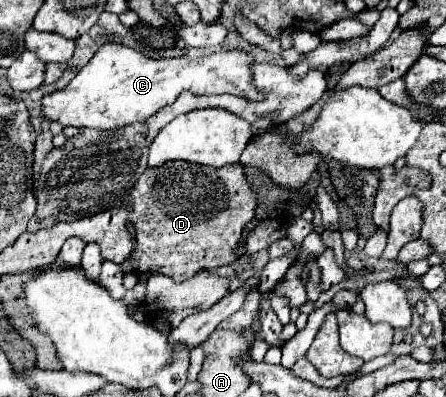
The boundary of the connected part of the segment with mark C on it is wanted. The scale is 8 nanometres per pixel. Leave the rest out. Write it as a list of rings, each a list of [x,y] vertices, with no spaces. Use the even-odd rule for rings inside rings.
[[[103,45],[95,57],[71,79],[71,83],[59,91],[53,91],[41,99],[41,111],[47,121],[59,121],[63,127],[93,127],[115,129],[131,125],[135,121],[147,121],[155,111],[171,105],[177,95],[189,89],[195,95],[231,93],[251,101],[263,99],[251,85],[251,55],[243,51],[211,53],[203,59],[149,59],[143,53],[119,45]]]

